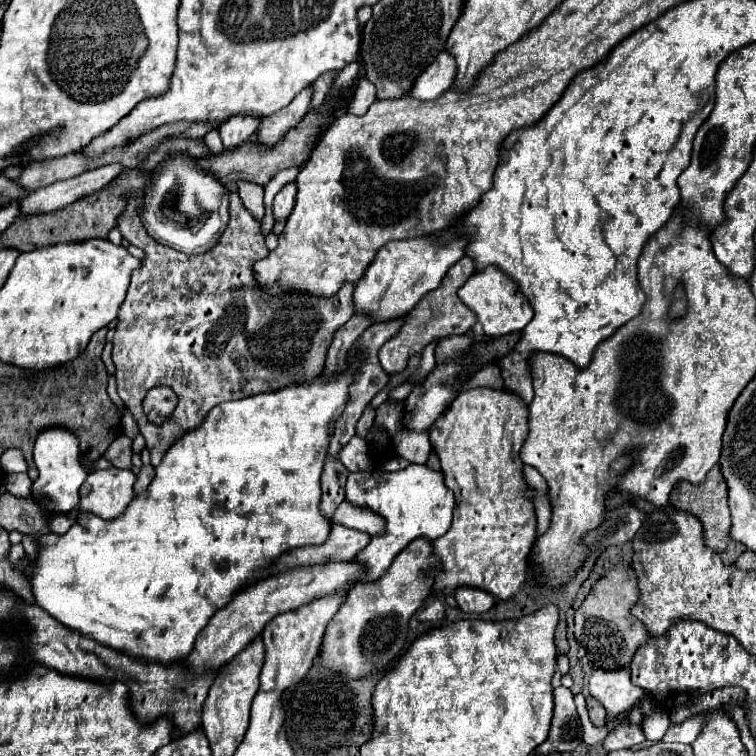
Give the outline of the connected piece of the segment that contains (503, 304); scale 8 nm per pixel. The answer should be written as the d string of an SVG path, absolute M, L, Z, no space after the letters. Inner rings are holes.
M488 266L482 272L470 276L466 284L458 290L458 296L476 314L478 324L482 326L486 336L506 336L512 332L520 332L534 316L528 300L522 296L518 286L500 268L494 266Z

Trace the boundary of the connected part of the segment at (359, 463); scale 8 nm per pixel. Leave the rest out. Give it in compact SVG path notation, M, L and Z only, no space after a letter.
M352 436L346 446L340 450L340 460L346 466L348 472L356 470L370 470L370 458L368 458L368 444L360 436Z

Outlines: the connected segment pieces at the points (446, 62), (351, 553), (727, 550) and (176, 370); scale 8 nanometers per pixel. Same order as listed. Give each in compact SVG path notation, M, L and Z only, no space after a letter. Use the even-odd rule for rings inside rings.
M442 50L436 56L436 60L414 80L406 96L416 100L434 100L450 88L454 76L456 76L456 62L446 50Z
M334 524L332 534L324 546L308 546L308 550L296 550L296 554L288 554L288 558L280 558L280 566L276 566L276 570L284 570L284 566L310 566L312 562L352 560L368 546L370 538L372 536L366 532Z
M716 464L708 476L704 478L704 482L700 484L692 484L692 482L678 482L670 494L670 504L676 508L676 510L684 510L684 512L690 512L694 514L702 526L704 526L704 538L706 538L706 544L716 552L720 554L722 562L724 564L734 564L736 558L746 550L744 544L736 542L730 538L730 508L728 508L728 488L726 488L726 480L720 472L720 464Z
M134 192L132 202L118 218L118 230L122 236L144 250L144 260L138 270L132 272L130 288L124 304L120 306L118 326L114 332L114 350L112 360L116 366L116 382L118 396L132 412L144 440L150 450L152 466L158 466L164 452L182 438L188 430L198 428L208 412L228 400L240 400L256 394L278 392L292 384L312 382L324 370L326 350L332 344L334 332L352 318L352 290L354 284L344 282L342 288L334 296L314 296L298 290L280 290L276 294L268 294L264 286L254 278L254 262L268 256L268 248L264 244L262 222L258 222L244 206L238 192L230 192L228 198L228 226L218 238L216 246L204 254L182 254L174 248L158 244L144 228L140 208L144 206L144 194ZM156 386L168 386L178 396L176 416L168 418L164 424L154 426L146 420L142 412L142 400L148 390Z

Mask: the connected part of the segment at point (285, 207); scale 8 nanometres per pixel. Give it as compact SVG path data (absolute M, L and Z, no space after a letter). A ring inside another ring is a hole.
M290 182L274 198L274 218L276 220L288 218L288 214L292 212L292 206L294 206L294 198L296 198L296 186L294 186L294 182Z

